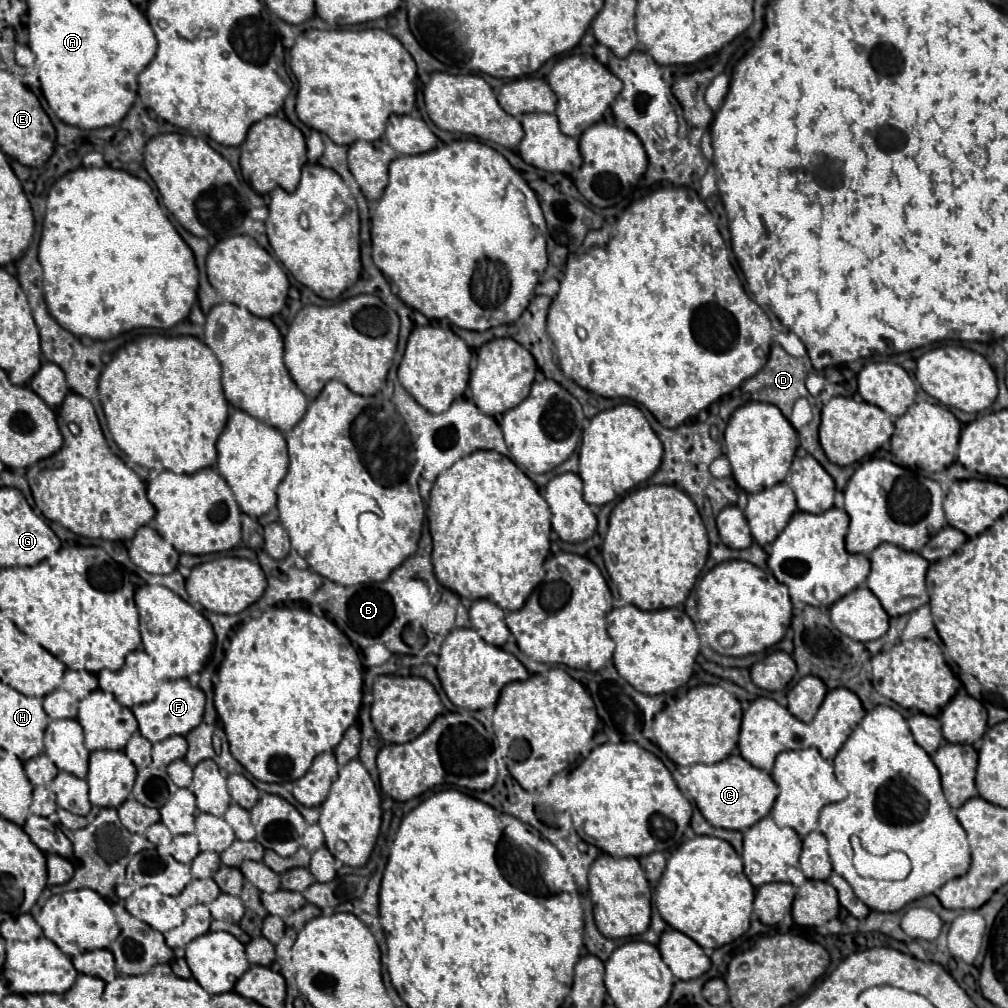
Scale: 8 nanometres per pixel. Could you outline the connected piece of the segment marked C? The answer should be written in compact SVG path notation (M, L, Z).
M730 755L724 761L718 761L714 765L696 763L690 769L688 775L688 793L696 801L696 807L704 815L704 819L712 827L724 827L724 829L748 829L762 817L766 817L778 797L778 785L774 779L766 773L750 765L740 755Z

